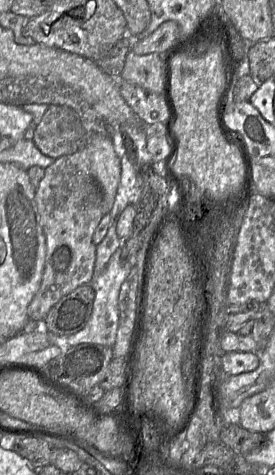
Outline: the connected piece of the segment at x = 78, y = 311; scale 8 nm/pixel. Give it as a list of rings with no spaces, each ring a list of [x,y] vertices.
[[[91,284],[80,285],[63,296],[44,319],[47,331],[60,338],[79,332],[91,317],[94,298],[95,291]]]

